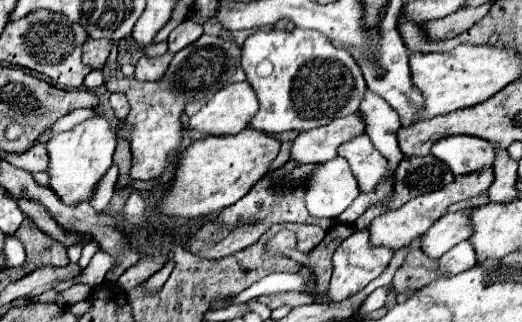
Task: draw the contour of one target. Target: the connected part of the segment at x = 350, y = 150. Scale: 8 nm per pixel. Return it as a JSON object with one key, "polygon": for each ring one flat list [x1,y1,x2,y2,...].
{"polygon":[[357,136,357,140,349,140,341,144,339,156,347,158,353,176,359,182,361,192,371,194,377,190,377,186,391,176,387,158,381,156,381,152,371,144,369,136]]}

